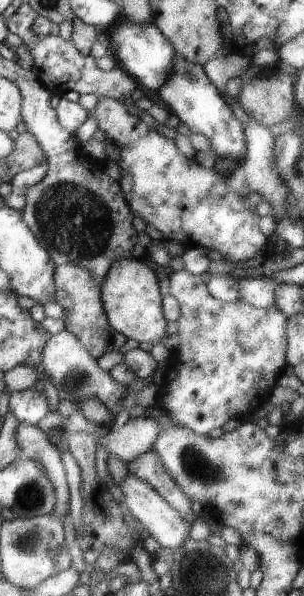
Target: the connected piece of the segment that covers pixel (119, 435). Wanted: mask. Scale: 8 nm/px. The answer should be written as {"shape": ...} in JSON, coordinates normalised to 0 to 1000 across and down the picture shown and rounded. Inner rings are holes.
{"shape":[[[438,695],[405,716],[319,735],[332,737],[359,762],[408,770],[421,779],[467,760],[503,755],[523,725],[523,708],[510,701]]]}

